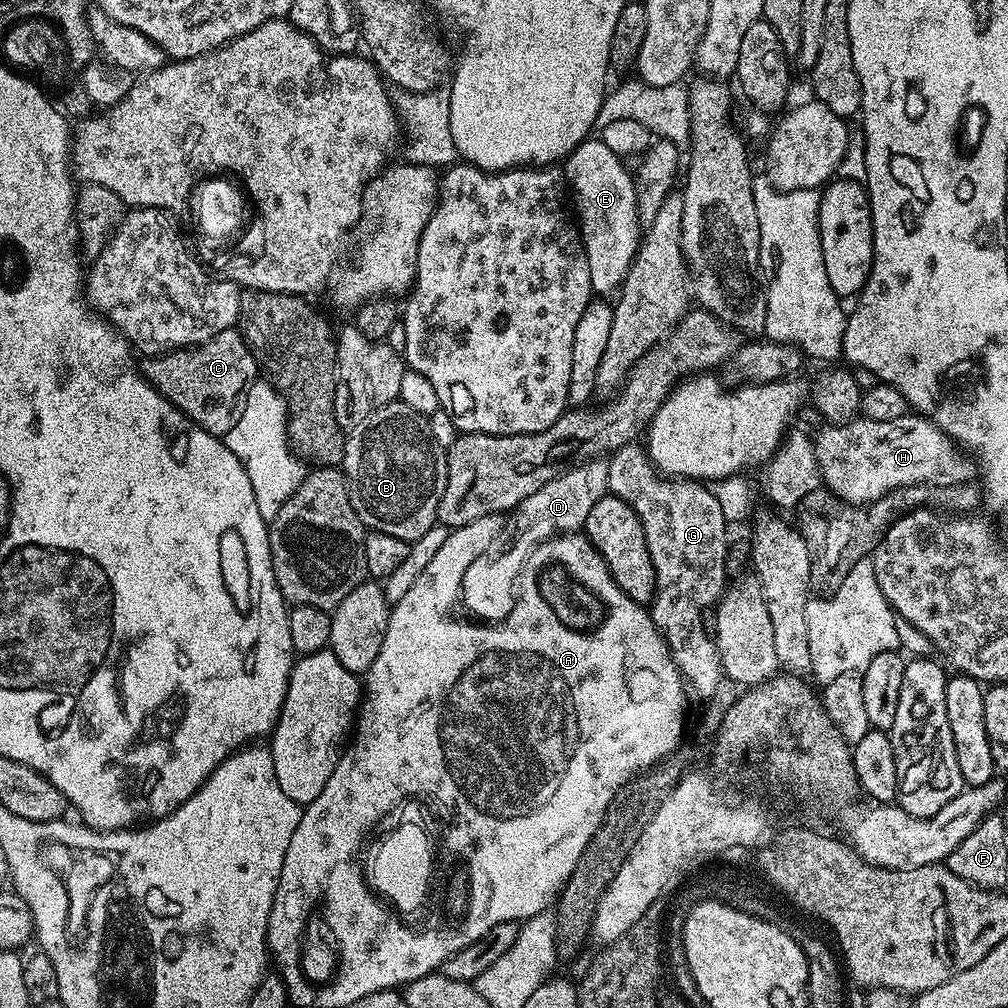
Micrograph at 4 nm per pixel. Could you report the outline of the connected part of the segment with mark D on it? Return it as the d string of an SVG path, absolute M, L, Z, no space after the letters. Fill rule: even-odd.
M593 458L577 462L554 477L542 490L534 490L530 498L523 500L514 510L516 537L512 548L497 556L485 554L470 562L460 583L460 600L468 607L467 615L480 622L505 620L517 607L516 575L529 563L532 551L559 534L576 534L583 529L590 509L608 492L608 461Z

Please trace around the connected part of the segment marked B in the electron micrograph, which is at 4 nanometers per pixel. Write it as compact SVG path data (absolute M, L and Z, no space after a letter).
M401 399L374 410L366 422L347 433L342 471L350 506L365 529L411 542L437 523L438 502L448 477L446 452L436 445L428 416L412 410Z

